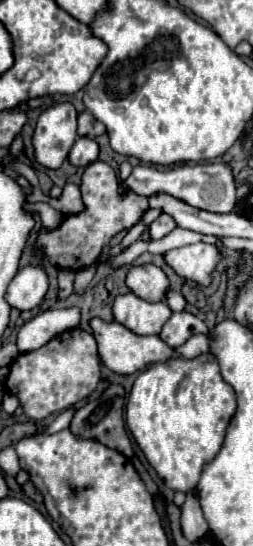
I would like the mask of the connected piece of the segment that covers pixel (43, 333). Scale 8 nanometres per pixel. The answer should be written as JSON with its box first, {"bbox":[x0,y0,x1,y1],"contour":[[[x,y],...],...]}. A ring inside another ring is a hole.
{"bbox":[18,308,80,352],"contour":[[[56,308],[46,310],[38,316],[34,316],[30,322],[26,322],[18,332],[18,350],[30,352],[40,346],[44,346],[52,336],[72,330],[78,326],[80,310],[78,308]]]}

